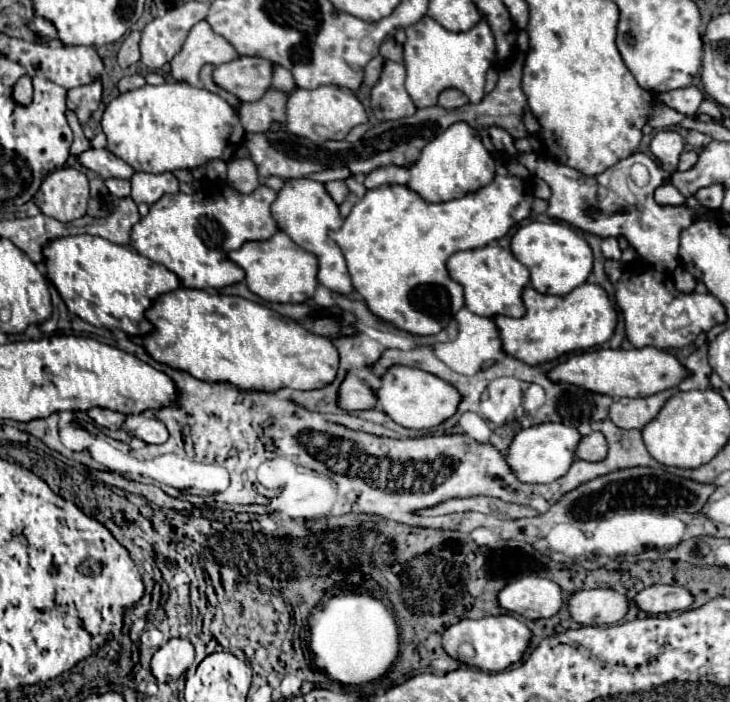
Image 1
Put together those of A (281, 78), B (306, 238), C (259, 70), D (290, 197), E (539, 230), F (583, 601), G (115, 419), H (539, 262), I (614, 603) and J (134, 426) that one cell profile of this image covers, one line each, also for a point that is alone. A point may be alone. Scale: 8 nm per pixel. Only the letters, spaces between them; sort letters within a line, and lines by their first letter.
A
B D
C
E H
F I
G
J

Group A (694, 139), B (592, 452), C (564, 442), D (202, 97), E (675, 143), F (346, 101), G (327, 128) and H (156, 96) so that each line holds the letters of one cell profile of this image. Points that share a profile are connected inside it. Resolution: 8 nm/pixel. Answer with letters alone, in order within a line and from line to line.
A
B
C
D H
E
F G

